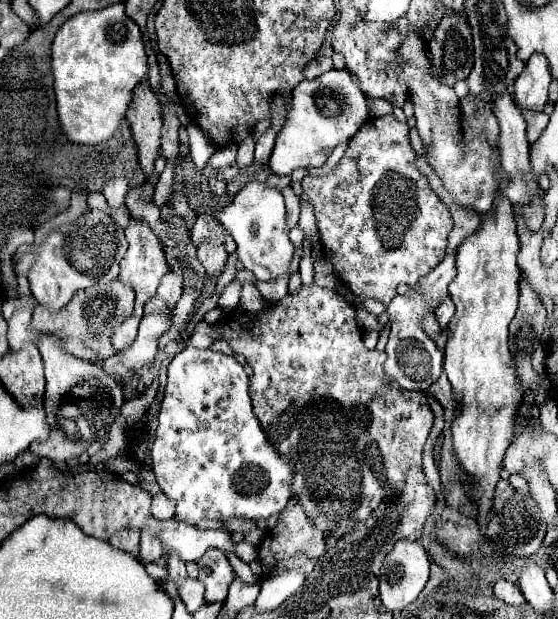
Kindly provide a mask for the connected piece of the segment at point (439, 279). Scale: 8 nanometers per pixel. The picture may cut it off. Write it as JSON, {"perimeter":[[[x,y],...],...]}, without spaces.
{"perimeter":[[[448,255],[434,271],[430,271],[424,279],[420,279],[418,285],[412,287],[408,295],[396,295],[388,305],[390,337],[386,343],[388,353],[386,373],[406,391],[426,391],[442,373],[442,351],[422,329],[422,319],[424,315],[430,313],[432,305],[440,303],[448,295],[448,285],[454,279],[454,275],[456,275],[454,255]]]}

